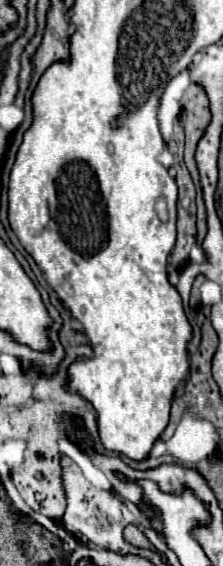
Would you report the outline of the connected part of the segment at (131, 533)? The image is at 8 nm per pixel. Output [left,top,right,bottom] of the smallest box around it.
[124,523,152,547]

